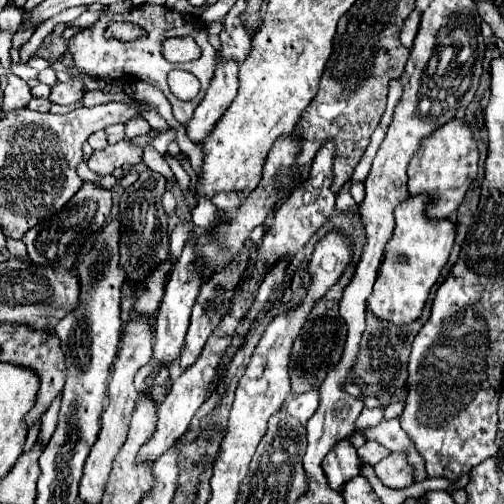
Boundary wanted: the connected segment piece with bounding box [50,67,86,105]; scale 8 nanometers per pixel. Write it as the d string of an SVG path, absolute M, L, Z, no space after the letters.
M70 67L72 71L72 77L68 83L56 83L52 87L52 93L50 93L50 101L52 103L58 103L58 105L72 105L76 101L82 99L86 87L84 87L84 73L80 73L76 67Z

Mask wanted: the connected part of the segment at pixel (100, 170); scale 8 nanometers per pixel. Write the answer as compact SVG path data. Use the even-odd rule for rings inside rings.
M122 139L116 145L108 145L106 149L94 151L86 163L94 173L108 175L108 173L112 173L116 167L120 167L124 163L138 165L140 157L142 157L142 149L134 147L128 139Z

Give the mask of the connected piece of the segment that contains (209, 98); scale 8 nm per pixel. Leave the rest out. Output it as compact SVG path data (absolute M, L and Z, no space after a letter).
M234 59L220 61L206 91L206 97L194 111L192 121L186 125L188 137L194 143L200 145L206 139L210 129L214 129L218 117L222 117L226 107L230 107L230 103L234 101L236 91L238 91L238 63Z

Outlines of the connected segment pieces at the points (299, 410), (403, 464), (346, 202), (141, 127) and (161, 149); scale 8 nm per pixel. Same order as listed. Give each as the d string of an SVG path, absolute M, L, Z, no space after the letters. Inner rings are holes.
M308 391L308 393L302 393L302 395L296 395L296 397L290 397L286 403L284 403L284 409L296 417L302 425L314 415L318 407L318 391Z
M390 453L386 459L374 465L374 471L386 487L404 489L414 483L414 469L410 469L406 453Z
M346 183L346 185L340 189L342 193L336 195L336 209L338 209L340 213L342 213L342 211L352 211L354 207L358 207L358 203L352 199L348 187L350 187L350 183Z
M142 117L130 119L130 121L126 123L126 137L128 137L128 139L132 139L132 137L136 137L136 135L144 135L144 133L148 133L148 131L150 131L150 125L148 125L146 119L142 119Z
M171 128L170 130L161 133L160 135L156 136L153 141L153 147L161 154L167 152L168 145L175 140L176 138L176 130Z

